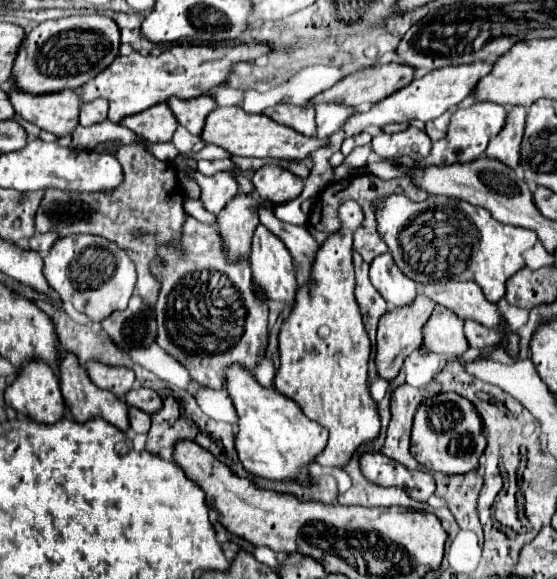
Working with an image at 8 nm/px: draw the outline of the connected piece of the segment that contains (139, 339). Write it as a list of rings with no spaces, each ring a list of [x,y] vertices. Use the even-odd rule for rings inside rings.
[[[138,293],[130,297],[130,303],[124,311],[112,313],[100,325],[120,349],[144,349],[156,339],[154,309],[148,309]]]

